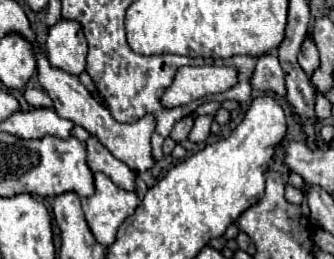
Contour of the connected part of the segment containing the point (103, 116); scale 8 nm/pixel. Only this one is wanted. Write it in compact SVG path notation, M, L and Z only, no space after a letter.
M35 46L35 56L37 56L37 70L39 70L39 84L51 96L55 112L61 118L67 118L73 124L83 126L91 136L95 136L115 158L125 162L131 170L145 172L145 170L151 170L155 166L155 158L153 158L153 152L151 152L151 134L153 134L153 124L157 120L155 120L153 114L145 114L143 118L139 118L133 124L119 124L109 114L109 110L87 92L87 88L79 82L77 76L63 74L63 70L51 68L49 62L47 62L47 56L41 54L37 46Z

